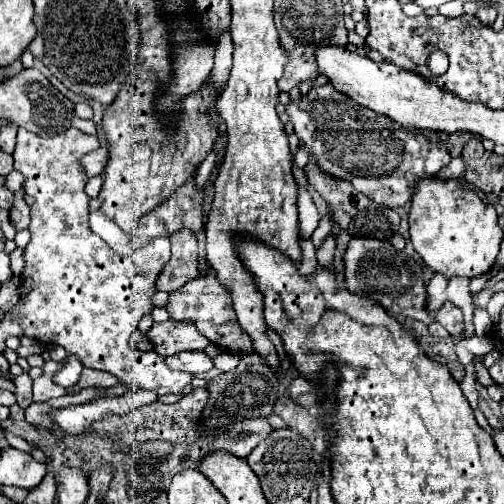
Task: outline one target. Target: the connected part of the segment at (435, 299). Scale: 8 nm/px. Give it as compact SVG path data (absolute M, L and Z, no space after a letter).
M434 275L430 279L430 283L426 285L426 311L430 315L434 315L438 311L438 307L442 307L442 303L452 301L454 305L458 305L464 311L464 335L467 338L475 335L473 325L474 305L470 289L468 289L466 279L454 277L454 279L446 279L442 275Z

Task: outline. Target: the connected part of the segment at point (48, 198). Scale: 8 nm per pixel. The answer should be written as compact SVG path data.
M18 127L18 143L16 143L16 151L14 151L14 155L12 155L12 157L14 157L14 169L20 171L20 173L26 177L26 181L24 181L24 193L26 193L28 197L34 197L34 203L30 205L30 219L32 219L32 221L30 221L30 225L28 225L28 231L30 231L32 237L30 237L30 243L26 245L26 253L24 253L26 267L24 267L24 271L22 271L22 275L20 275L20 299L18 299L18 303L16 303L12 309L8 309L8 313L14 311L14 313L18 315L18 323L22 325L22 331L24 331L26 337L32 337L32 339L36 339L36 341L40 341L40 343L44 341L44 343L60 345L60 347L64 347L68 353L80 357L82 365L86 365L86 367L90 367L90 369L108 371L108 373L120 377L124 383L128 383L128 385L132 385L132 387L142 387L142 389L154 391L156 395L180 393L180 391L182 391L182 389L192 381L192 377L186 375L186 373L172 371L170 367L166 367L164 357L158 355L156 351L140 351L140 349L132 347L130 341L128 341L130 335L138 329L140 319L142 319L144 315L150 315L152 309L154 309L152 297L154 297L154 293L156 293L156 279L158 279L162 267L166 265L166 261L170 259L170 241L168 241L168 237L156 237L156 239L150 239L146 245L142 245L138 251L134 251L130 257L124 259L120 253L112 251L112 247L110 247L108 243L104 243L104 239L100 239L98 235L94 235L94 233L90 231L90 227L88 227L88 203L90 203L90 197L88 197L86 191L84 191L84 185L88 183L88 177L86 177L84 167L80 165L80 159L82 159L86 153L96 151L98 147L100 147L98 137L94 137L94 135L86 135L86 133L82 133L82 131L74 129L74 127L70 127L70 129L66 129L64 133L54 135L54 137L40 137L40 135L34 135L34 133L26 131L24 127Z

